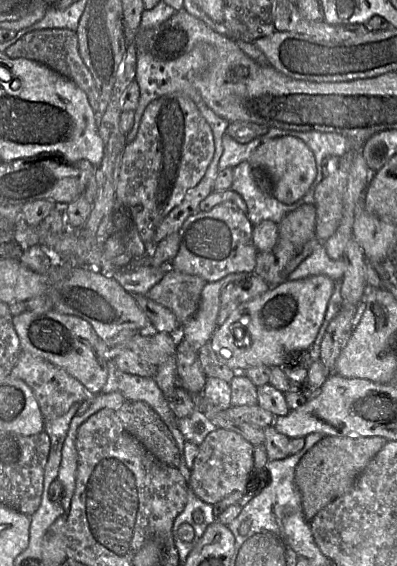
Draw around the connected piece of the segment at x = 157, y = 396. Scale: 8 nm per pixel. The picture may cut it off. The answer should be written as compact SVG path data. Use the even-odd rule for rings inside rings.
M114 360L108 361L108 380L103 393L119 392L126 401L142 401L152 407L172 432L181 455L178 469L189 485L191 470L184 457L185 437L176 425L176 418L169 408L167 399L157 385L154 377L141 377L124 373L118 369Z

